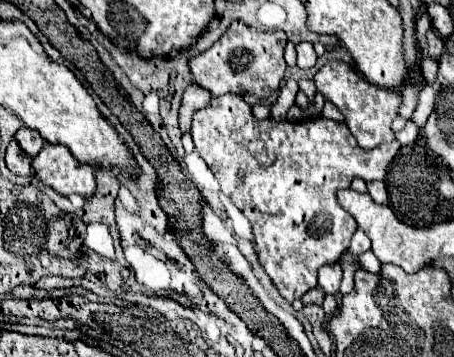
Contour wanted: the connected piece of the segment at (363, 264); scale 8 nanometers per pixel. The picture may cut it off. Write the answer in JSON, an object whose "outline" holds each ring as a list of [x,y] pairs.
{"outline":[[[364,252],[356,258],[358,262],[358,268],[360,270],[366,270],[366,272],[372,272],[372,274],[378,274],[380,272],[380,266],[382,266],[380,260],[376,258],[372,252]]]}

